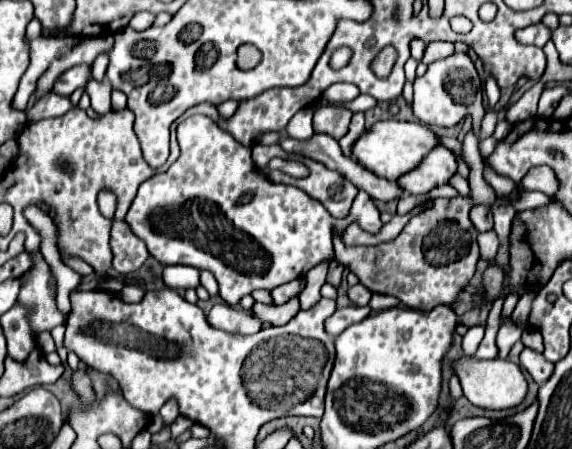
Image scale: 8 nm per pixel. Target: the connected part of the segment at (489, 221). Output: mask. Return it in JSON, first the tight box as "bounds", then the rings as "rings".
{"bounds":[471,205,493,231],"rings":[[[485,205],[473,207],[473,211],[471,211],[471,221],[473,221],[473,225],[475,225],[479,231],[489,231],[489,229],[493,227],[493,215],[491,215],[489,207],[485,207]]]}

